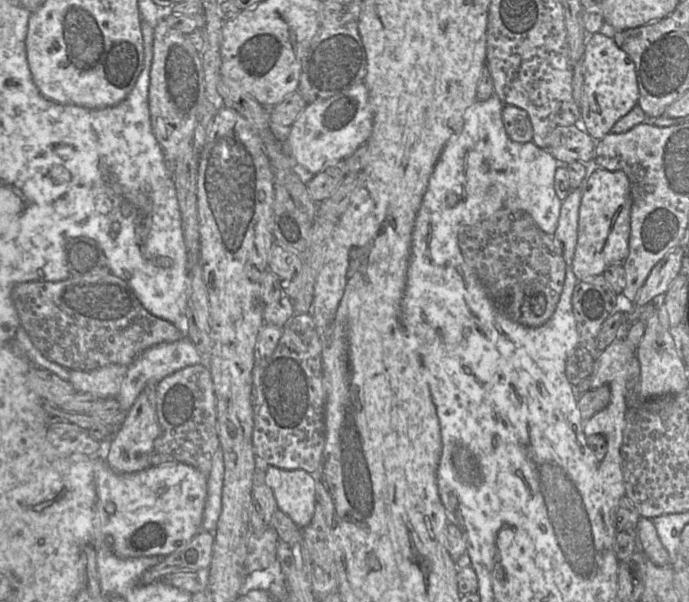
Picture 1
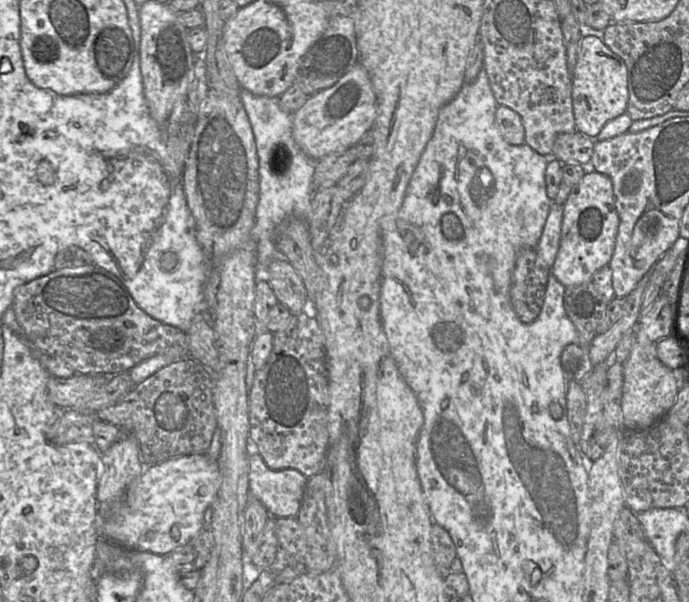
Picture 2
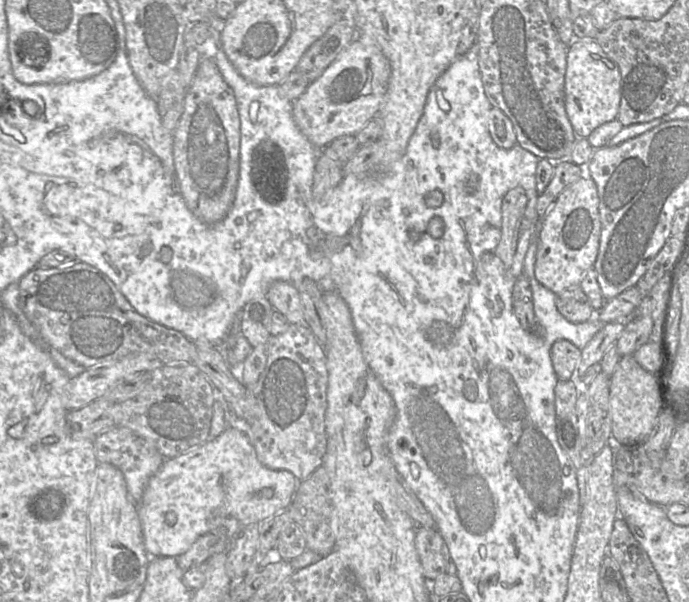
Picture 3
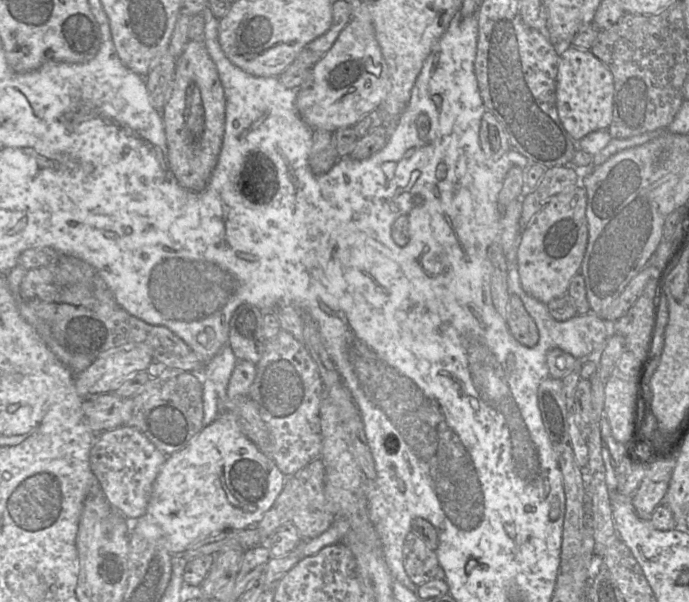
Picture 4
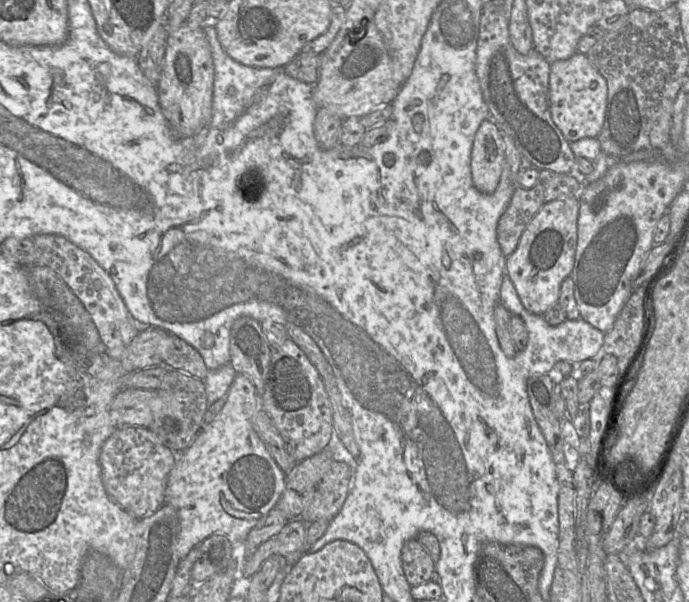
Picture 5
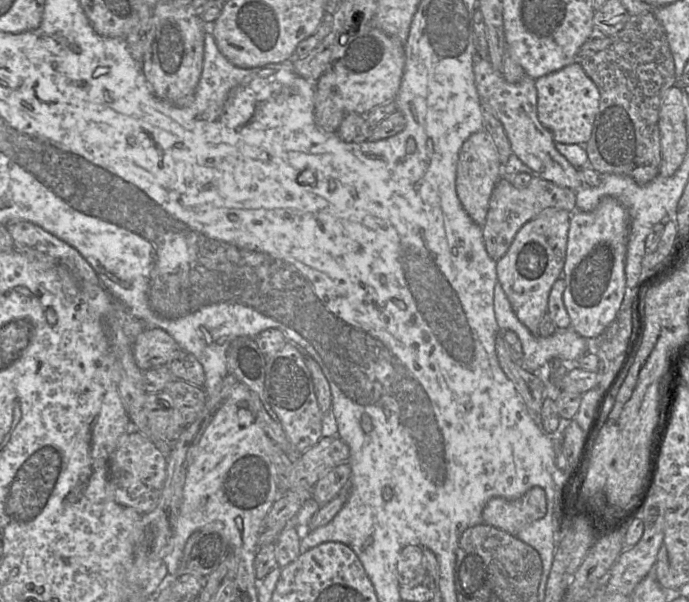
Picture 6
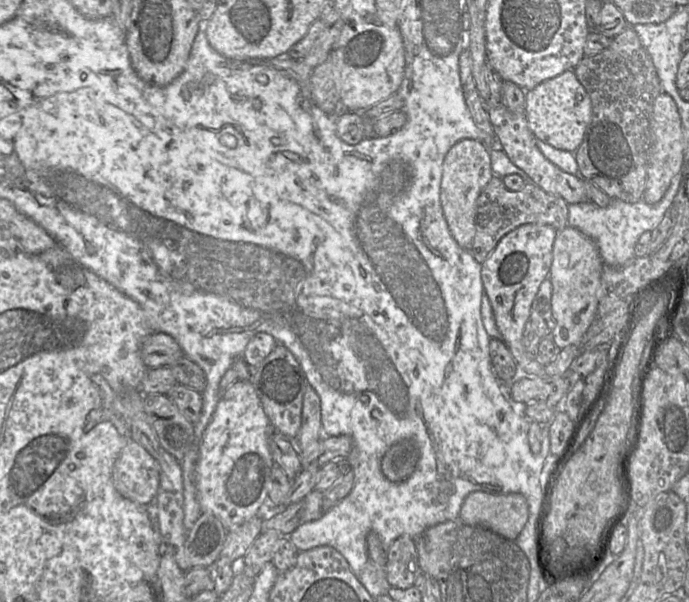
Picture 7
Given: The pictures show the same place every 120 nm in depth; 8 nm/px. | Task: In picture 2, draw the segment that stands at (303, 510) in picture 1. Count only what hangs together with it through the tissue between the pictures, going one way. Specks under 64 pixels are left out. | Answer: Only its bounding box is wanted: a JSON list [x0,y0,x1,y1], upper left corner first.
[248,453,308,518]

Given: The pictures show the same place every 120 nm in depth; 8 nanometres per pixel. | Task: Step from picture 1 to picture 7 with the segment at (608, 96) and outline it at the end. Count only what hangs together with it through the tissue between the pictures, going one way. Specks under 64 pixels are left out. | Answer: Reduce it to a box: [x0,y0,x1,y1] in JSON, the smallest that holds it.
[525,70,592,152]

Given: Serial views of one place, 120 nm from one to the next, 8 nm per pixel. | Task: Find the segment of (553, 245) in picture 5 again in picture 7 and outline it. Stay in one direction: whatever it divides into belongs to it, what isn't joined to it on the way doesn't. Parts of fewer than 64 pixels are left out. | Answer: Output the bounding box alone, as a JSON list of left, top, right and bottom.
[481,225,558,377]

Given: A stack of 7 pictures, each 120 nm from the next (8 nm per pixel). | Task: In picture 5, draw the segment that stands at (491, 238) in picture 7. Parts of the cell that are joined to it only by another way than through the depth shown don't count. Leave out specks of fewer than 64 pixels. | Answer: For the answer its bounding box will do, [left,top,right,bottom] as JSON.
[497,170,582,258]

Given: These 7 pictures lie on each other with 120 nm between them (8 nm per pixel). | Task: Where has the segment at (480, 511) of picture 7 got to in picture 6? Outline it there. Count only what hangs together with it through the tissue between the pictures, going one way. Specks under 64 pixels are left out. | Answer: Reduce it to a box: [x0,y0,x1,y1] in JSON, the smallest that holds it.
[482,487,547,536]

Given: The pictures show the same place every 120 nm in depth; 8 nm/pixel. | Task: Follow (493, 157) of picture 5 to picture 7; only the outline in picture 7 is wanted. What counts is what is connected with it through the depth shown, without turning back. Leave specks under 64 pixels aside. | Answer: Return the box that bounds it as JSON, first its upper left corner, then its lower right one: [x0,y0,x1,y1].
[440,138,492,249]

